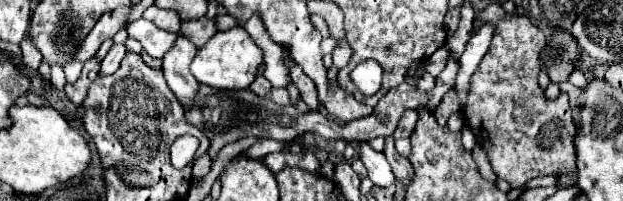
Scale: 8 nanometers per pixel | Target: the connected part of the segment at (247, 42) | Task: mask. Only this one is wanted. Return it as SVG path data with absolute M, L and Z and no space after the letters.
M233 27L229 31L215 33L201 49L197 49L197 55L191 61L191 73L199 83L215 89L247 89L259 71L261 59L263 53L249 33L243 27Z

